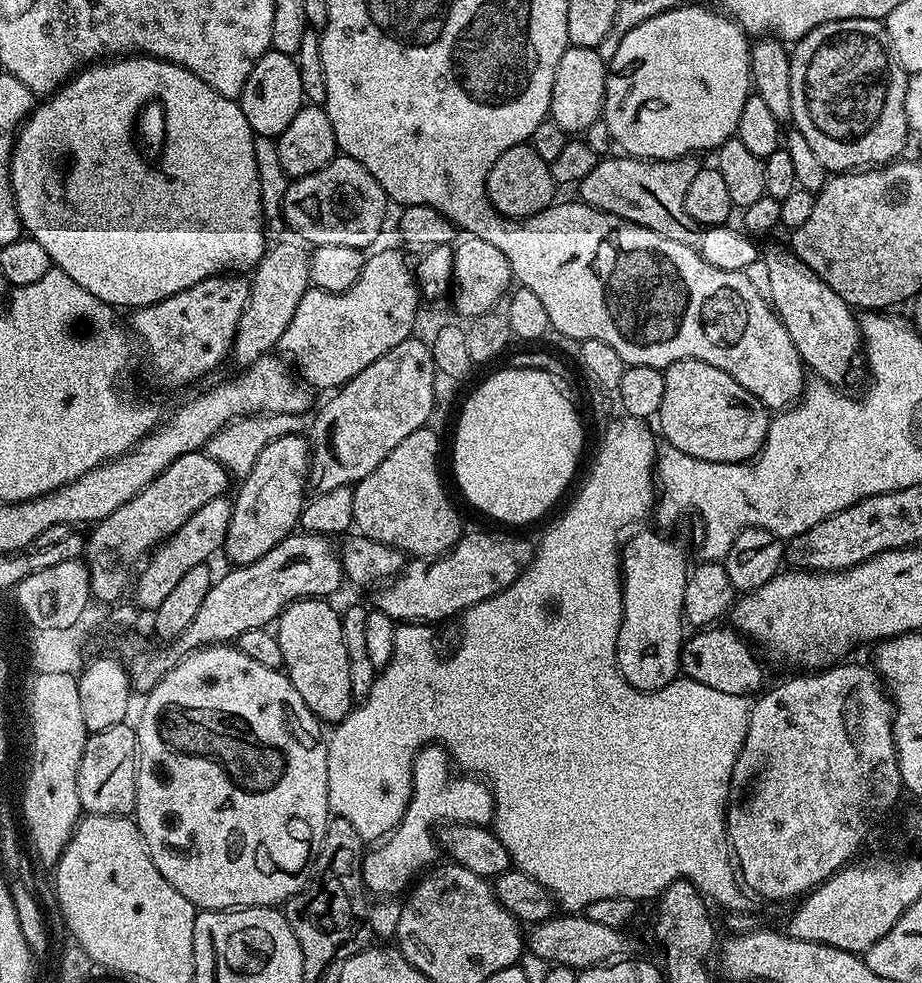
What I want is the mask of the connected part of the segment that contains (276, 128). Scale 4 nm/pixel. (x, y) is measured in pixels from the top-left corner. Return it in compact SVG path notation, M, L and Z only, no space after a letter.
M275 50L262 54L262 58L254 62L254 70L250 70L246 78L246 86L238 98L238 103L256 136L280 136L282 130L290 126L294 114L298 114L298 110L306 103L297 61Z

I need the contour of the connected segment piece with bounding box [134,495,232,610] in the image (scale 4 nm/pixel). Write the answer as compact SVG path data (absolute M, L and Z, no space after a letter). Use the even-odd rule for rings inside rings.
M227 495L219 496L206 502L206 506L202 506L202 510L190 514L190 518L186 518L186 522L182 522L182 526L169 540L156 545L134 580L134 592L136 588L134 604L136 607L140 610L146 610L146 608L155 610L158 606L162 606L162 601L170 595L170 590L174 590L174 586L184 574L194 570L194 566L208 564L211 556L215 552L219 553L224 547L226 534L230 530L231 517L232 500Z

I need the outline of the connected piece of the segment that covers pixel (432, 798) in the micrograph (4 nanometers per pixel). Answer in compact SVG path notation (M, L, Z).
M439 744L427 745L417 752L412 762L412 794L408 797L403 818L386 839L377 843L373 847L377 848L373 852L371 849L364 857L364 887L369 893L377 892L380 896L396 896L400 891L403 893L421 875L422 870L437 859L438 836L435 831L431 832L432 827L435 829L445 822L481 826L493 823L496 803L491 787L472 774L455 776L451 767L453 765L448 752Z

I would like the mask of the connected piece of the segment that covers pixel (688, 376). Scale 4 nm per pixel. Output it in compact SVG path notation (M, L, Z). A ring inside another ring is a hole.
M679 360L663 369L666 391L658 413L659 435L690 458L711 464L742 464L751 461L764 447L769 409L750 394L726 370L697 360Z

